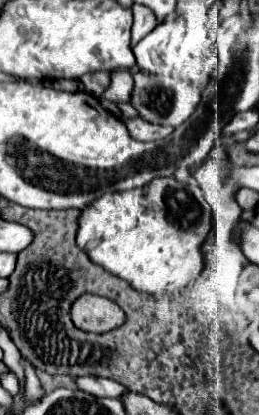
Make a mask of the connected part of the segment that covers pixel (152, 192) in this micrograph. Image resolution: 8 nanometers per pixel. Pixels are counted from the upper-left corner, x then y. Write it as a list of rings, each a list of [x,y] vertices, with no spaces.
[[[172,176],[154,178],[142,188],[130,192],[110,192],[96,198],[92,204],[80,210],[78,218],[76,244],[92,258],[92,262],[124,278],[136,290],[144,290],[150,294],[172,294],[176,290],[192,286],[192,282],[204,268],[200,246],[212,230],[212,212],[198,184],[182,184]]]

